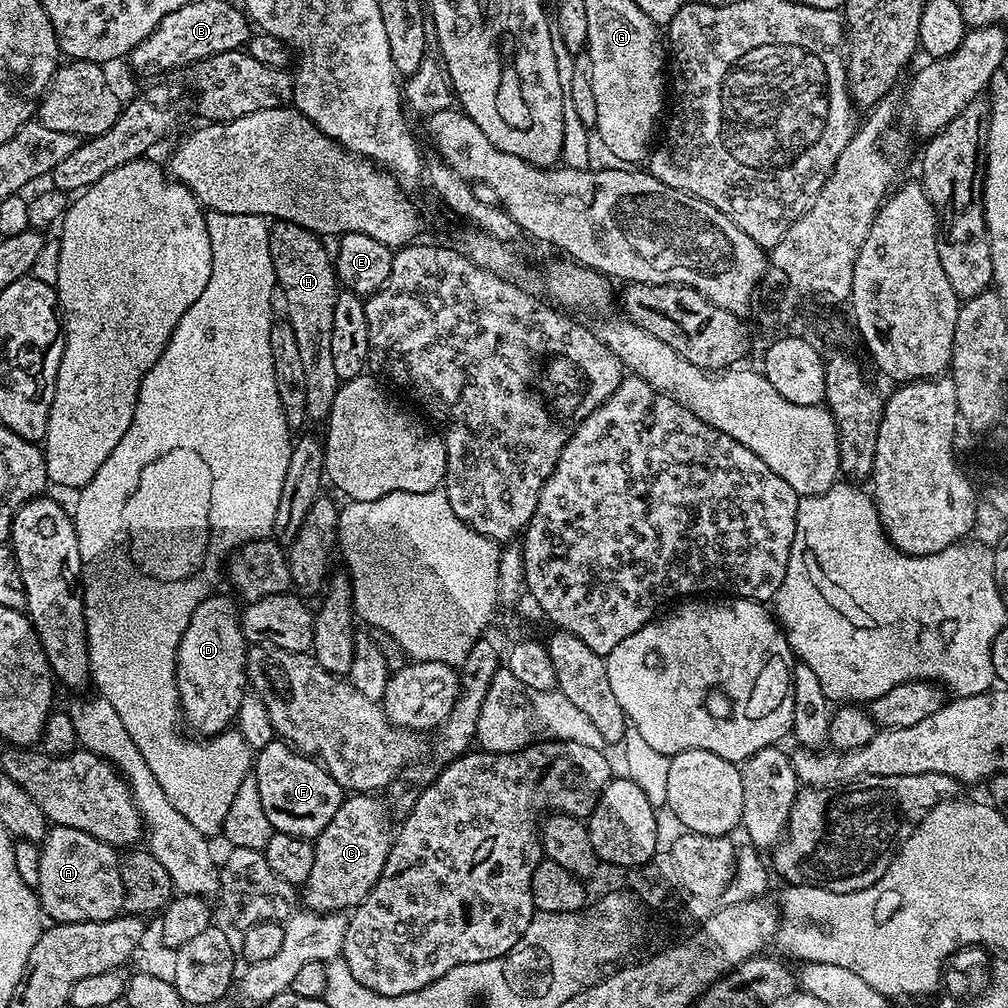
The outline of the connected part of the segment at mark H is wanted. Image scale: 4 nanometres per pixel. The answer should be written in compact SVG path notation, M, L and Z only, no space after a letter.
M289 220L271 225L268 249L276 271L279 291L284 291L284 304L288 307L286 323L298 338L298 354L302 354L302 367L306 369L305 417L309 421L327 421L334 406L336 392L342 381L334 374L334 358L330 354L330 333L334 330L334 302L338 281L333 257L324 249L325 241L309 228L298 226Z

